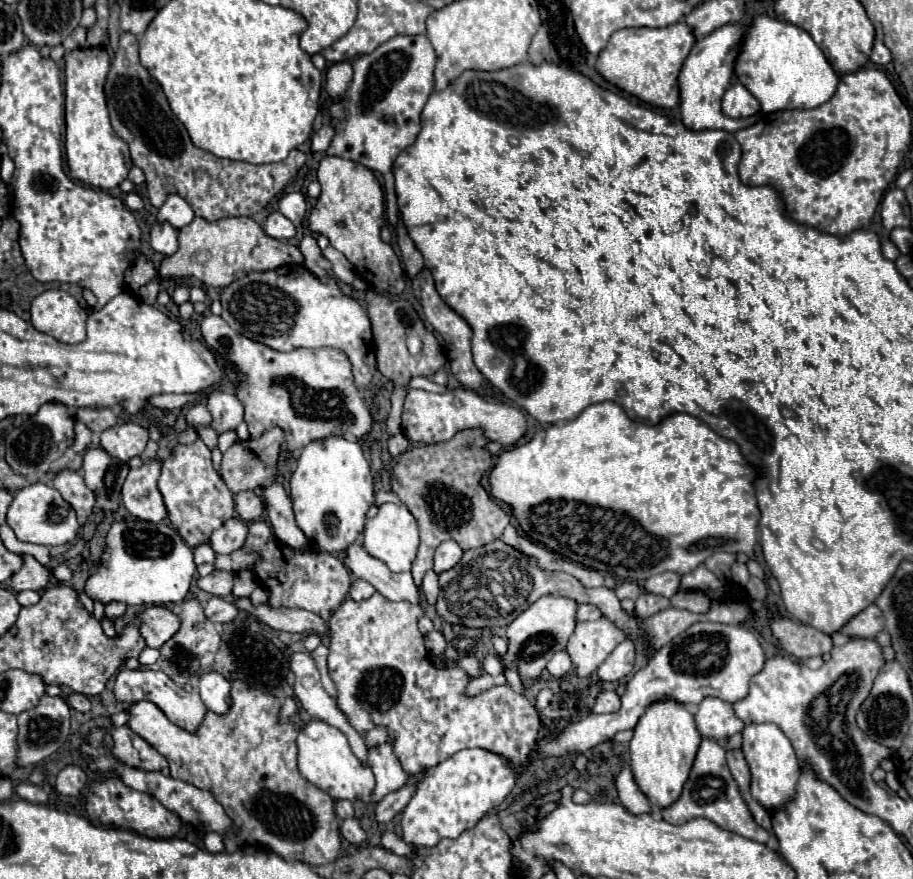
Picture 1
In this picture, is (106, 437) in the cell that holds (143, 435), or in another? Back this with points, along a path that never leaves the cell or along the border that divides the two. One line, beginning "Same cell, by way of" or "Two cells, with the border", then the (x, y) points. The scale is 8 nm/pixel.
Same cell, by way of (131, 441)

